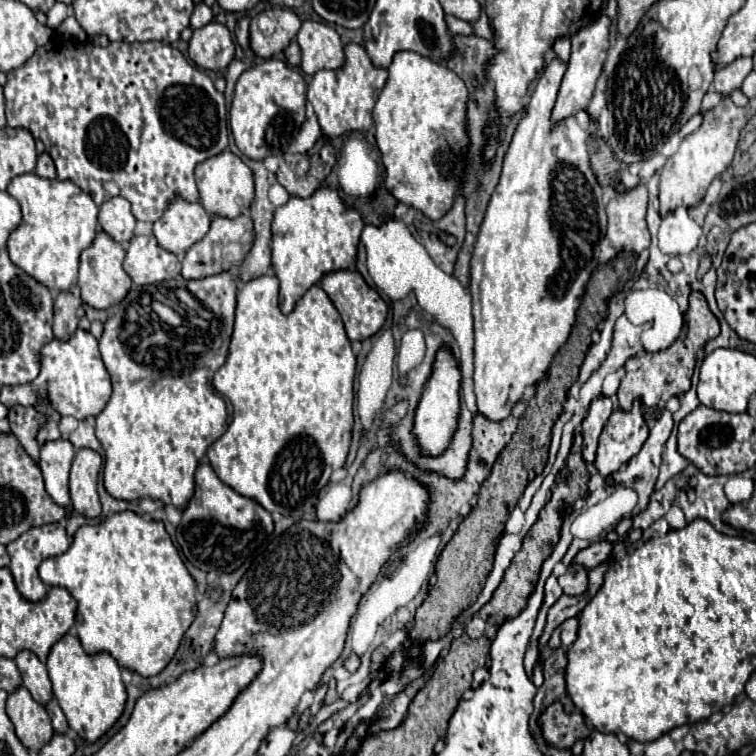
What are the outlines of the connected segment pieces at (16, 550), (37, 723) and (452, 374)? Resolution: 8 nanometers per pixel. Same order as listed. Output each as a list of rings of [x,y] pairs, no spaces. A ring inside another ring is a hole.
[[[49,523],[49,525],[41,525],[41,527],[35,527],[35,529],[29,529],[19,539],[15,539],[15,541],[11,541],[7,545],[7,551],[9,551],[9,557],[11,557],[9,569],[11,569],[13,577],[15,577],[17,589],[21,591],[21,595],[25,599],[39,601],[39,599],[43,599],[47,595],[47,585],[37,575],[37,567],[41,565],[43,559],[53,557],[55,553],[65,553],[67,545],[69,545],[69,539],[67,539],[65,527],[61,527],[59,523]]]
[[[21,685],[7,699],[7,715],[15,725],[19,741],[29,751],[39,751],[47,741],[51,741],[53,725],[45,707],[37,703],[31,693]]]
[[[441,349],[433,365],[433,375],[429,377],[419,407],[415,411],[413,431],[425,455],[441,455],[447,449],[451,435],[455,433],[457,415],[459,415],[459,385],[461,385],[461,371],[457,367],[457,361],[447,349]]]

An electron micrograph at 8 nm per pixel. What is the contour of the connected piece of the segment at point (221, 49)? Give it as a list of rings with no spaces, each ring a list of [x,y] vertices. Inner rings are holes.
[[[221,23],[195,29],[189,41],[189,57],[207,71],[225,71],[235,57],[235,43],[229,29]]]

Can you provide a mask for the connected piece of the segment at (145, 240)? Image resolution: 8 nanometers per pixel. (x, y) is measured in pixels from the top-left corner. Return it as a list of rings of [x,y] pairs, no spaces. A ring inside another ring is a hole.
[[[135,235],[129,241],[129,249],[125,253],[123,269],[137,285],[151,285],[155,281],[171,279],[169,267],[175,263],[177,257],[159,247],[153,235]]]

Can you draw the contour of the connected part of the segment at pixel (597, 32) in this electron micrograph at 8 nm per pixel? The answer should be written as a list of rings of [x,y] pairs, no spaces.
[[[601,15],[597,21],[579,29],[579,33],[575,33],[571,37],[571,55],[567,61],[565,77],[559,87],[559,95],[557,95],[557,101],[553,107],[551,121],[559,123],[571,115],[577,115],[581,109],[585,109],[589,105],[593,89],[595,89],[595,81],[599,79],[601,67],[607,59],[607,49],[609,49],[609,17],[607,15]]]

